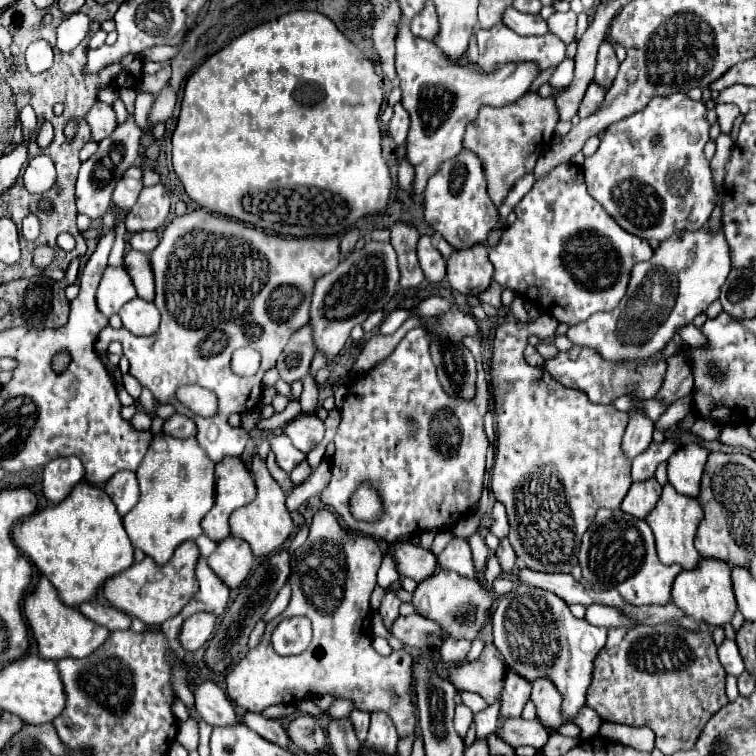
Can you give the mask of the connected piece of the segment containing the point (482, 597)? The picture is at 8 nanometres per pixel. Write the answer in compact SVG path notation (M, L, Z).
M439 570L429 580L423 580L413 596L415 610L437 622L441 630L455 640L475 640L481 638L487 644L493 642L493 624L491 624L491 592L483 588L483 584L477 578L465 578L459 576L453 570Z

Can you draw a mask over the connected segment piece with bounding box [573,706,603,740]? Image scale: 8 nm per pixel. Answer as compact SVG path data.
M585 706L585 708L581 708L581 716L577 716L577 720L573 720L573 722L581 726L581 738L587 740L587 738L593 738L599 734L599 726L603 720L599 718L599 714L593 708Z

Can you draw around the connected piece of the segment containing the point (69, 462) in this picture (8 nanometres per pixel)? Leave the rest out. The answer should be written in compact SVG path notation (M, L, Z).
M77 456L57 458L45 466L43 472L43 494L49 502L59 504L67 494L83 480L85 468Z

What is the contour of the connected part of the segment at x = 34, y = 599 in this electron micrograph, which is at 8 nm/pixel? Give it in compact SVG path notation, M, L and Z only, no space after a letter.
M41 578L33 594L25 598L25 618L33 630L33 636L39 646L39 654L47 660L63 660L63 658L87 658L91 656L109 636L109 630L93 624L93 620L85 618L77 608L69 608L59 600L57 590L47 578Z

